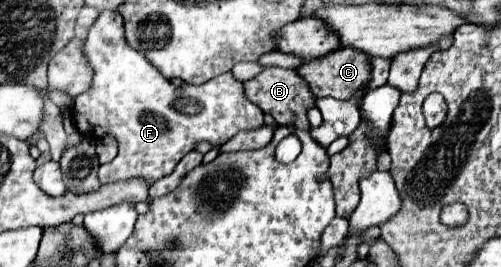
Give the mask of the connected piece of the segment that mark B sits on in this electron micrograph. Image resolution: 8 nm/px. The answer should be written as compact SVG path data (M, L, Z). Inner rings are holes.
M267 66L259 76L245 82L245 94L255 102L265 114L271 114L279 126L293 126L299 130L309 130L307 108L315 106L315 96L309 90L309 84L297 74L297 70L285 70L279 66Z

